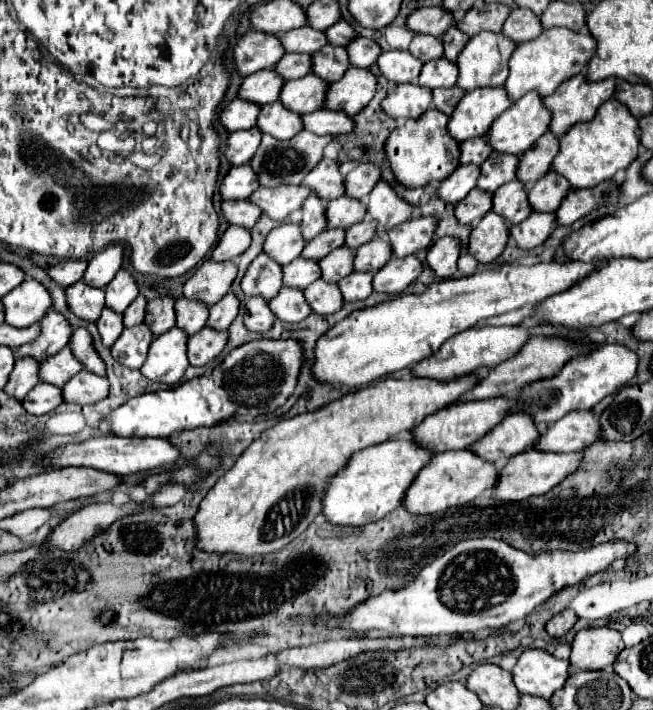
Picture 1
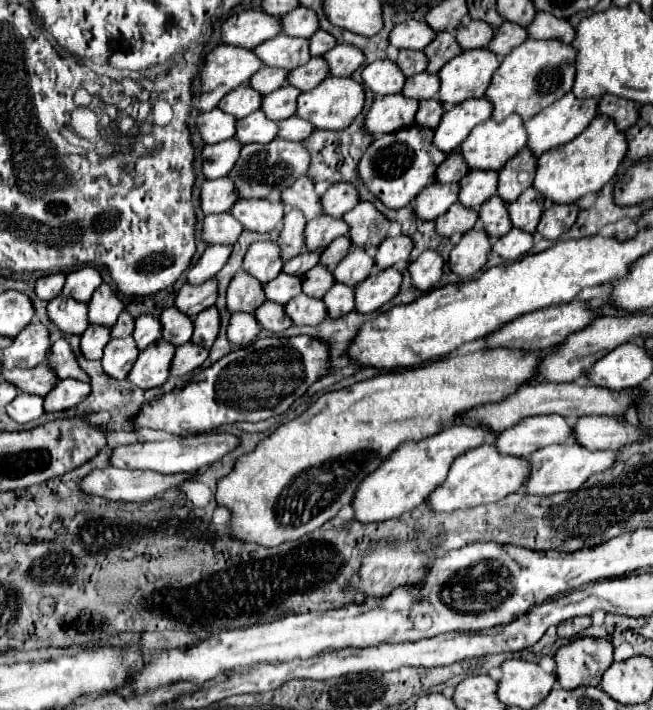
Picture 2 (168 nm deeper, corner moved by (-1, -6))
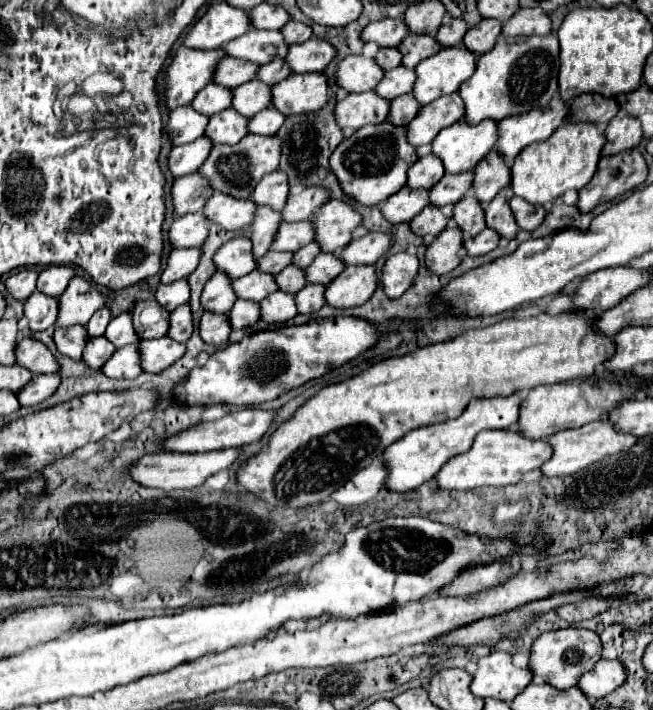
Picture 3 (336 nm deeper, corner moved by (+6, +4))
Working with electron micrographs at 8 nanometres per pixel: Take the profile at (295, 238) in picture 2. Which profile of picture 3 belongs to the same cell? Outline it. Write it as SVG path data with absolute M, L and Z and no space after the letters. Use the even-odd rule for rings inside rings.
M259 206L255 212L255 220L253 220L253 254L257 258L265 256L271 250L273 244L273 236L277 234L277 228L281 226L281 212L273 212L273 208L265 208Z

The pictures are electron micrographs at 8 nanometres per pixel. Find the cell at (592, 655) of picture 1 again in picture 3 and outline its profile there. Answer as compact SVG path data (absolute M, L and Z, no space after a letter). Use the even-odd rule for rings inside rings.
M567 628L567 630L555 630L541 634L533 648L531 648L531 660L529 670L537 676L541 676L547 684L551 684L557 690L565 690L577 684L577 680L589 672L589 668L595 666L595 662L601 658L601 640L595 632L583 630L583 628Z

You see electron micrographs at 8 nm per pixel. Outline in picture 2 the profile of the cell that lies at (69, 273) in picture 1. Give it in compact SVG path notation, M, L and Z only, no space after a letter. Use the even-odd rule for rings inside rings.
M56 272L56 274L46 274L46 276L38 278L36 284L34 284L36 296L42 298L42 300L52 300L52 298L56 298L56 296L60 294L62 286L64 286L64 276L66 276L66 274Z

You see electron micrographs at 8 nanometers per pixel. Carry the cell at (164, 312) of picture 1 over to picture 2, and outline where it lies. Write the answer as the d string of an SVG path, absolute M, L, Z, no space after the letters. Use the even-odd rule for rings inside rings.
M152 314L138 316L136 322L134 322L132 338L134 338L138 350L148 348L152 342L156 342L160 338L160 320L154 318Z

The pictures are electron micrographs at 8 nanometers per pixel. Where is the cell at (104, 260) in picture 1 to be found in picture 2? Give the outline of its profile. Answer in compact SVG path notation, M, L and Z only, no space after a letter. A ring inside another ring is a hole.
M82 266L78 270L68 272L62 294L70 296L78 302L88 302L88 298L92 298L92 292L100 284L102 284L100 272L94 266Z

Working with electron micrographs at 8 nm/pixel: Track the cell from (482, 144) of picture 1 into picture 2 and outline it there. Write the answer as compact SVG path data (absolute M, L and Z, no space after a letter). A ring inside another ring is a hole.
M458 152L450 154L436 170L436 182L440 184L450 184L450 182L460 182L460 178L468 174L468 166L464 166L464 160L460 158Z

